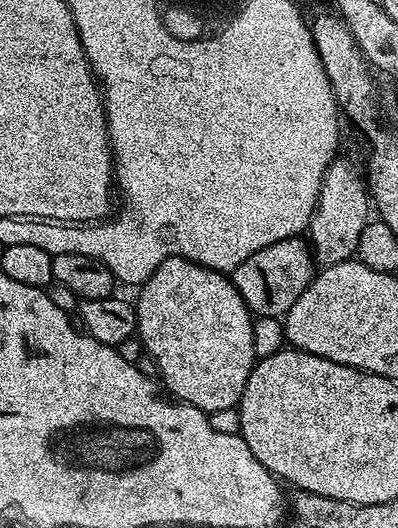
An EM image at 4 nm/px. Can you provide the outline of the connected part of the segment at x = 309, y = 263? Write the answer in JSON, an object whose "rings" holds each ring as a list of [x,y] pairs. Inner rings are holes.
{"rings":[[[305,237],[276,240],[276,244],[268,244],[268,248],[260,248],[260,252],[252,252],[244,264],[240,264],[232,272],[234,286],[240,292],[244,304],[251,315],[259,318],[281,318],[300,300],[304,288],[314,279],[316,263],[309,241]]]}

